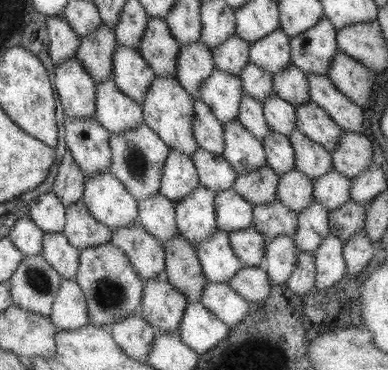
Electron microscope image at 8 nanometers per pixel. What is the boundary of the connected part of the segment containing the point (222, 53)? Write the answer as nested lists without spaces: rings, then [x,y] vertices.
[[[237,34],[229,37],[217,48],[213,48],[212,55],[215,67],[241,77],[241,70],[249,62],[250,47],[251,44]]]

